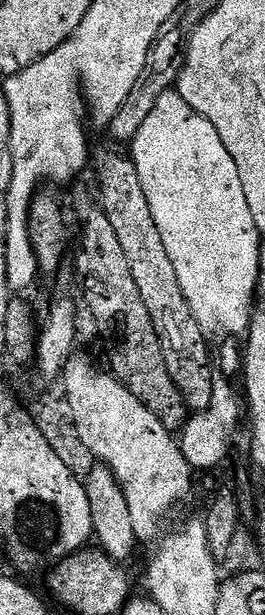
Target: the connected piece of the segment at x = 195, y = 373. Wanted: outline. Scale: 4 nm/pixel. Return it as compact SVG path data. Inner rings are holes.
M100 148L97 152L95 149L94 168L95 164L96 176L100 179L100 209L106 214L118 243L126 253L126 262L130 262L130 275L138 285L138 294L142 294L142 303L146 305L150 322L158 334L162 358L166 358L166 370L170 370L170 378L174 378L174 386L178 386L189 413L206 412L217 379L211 368L214 358L212 362L208 344L204 341L206 333L194 318L182 294L182 286L178 286L174 262L170 262L170 254L166 254L166 246L162 246L162 234L158 234L158 226L154 226L150 202L146 202L142 182L138 182L138 170L125 153L123 156L112 148Z

